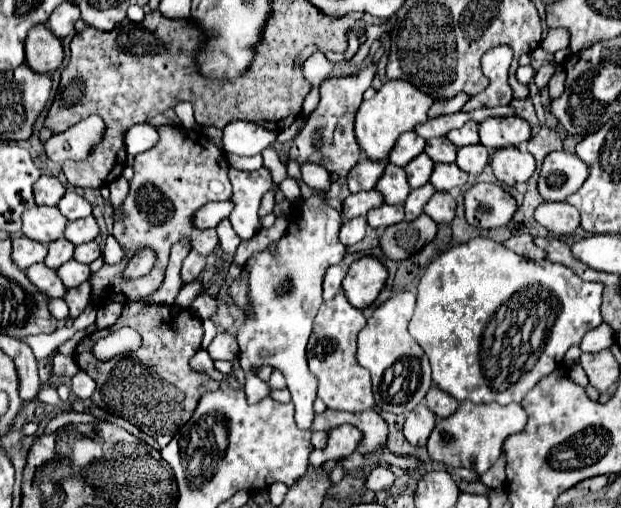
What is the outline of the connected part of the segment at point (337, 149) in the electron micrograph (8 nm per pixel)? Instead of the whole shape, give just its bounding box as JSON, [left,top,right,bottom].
[287,64,377,178]

